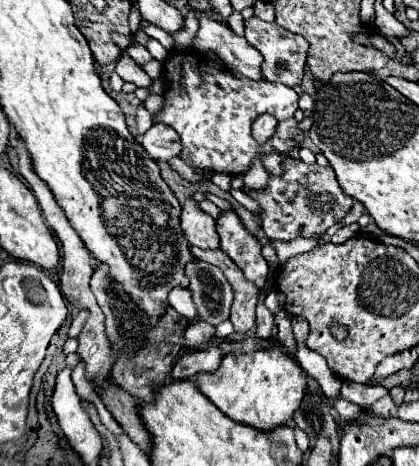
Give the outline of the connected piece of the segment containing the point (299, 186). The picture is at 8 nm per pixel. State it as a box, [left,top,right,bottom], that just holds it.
[243,157,355,241]

